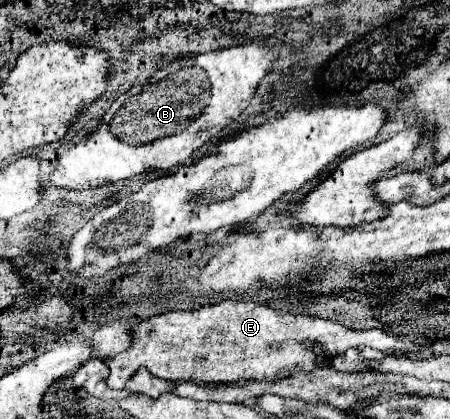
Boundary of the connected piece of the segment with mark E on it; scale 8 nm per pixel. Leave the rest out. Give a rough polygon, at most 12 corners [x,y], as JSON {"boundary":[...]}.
{"boundary":[[250,301],[170,311],[106,359],[172,381],[238,383],[316,369],[374,347],[422,351],[380,329],[280,315]]}

